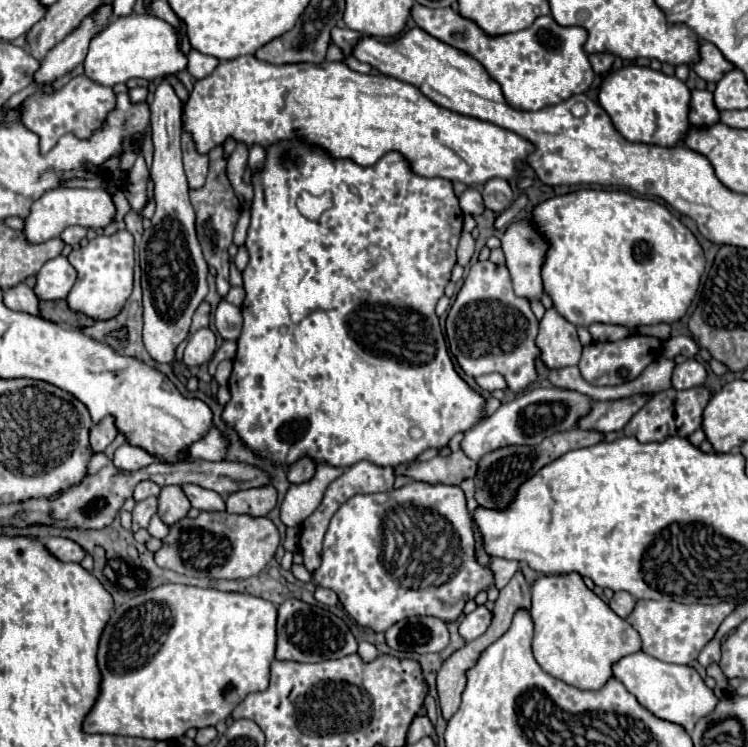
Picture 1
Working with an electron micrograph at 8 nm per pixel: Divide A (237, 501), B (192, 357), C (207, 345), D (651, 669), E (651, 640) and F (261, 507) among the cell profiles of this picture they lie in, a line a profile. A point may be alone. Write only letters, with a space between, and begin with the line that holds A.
A F
B C
D
E

